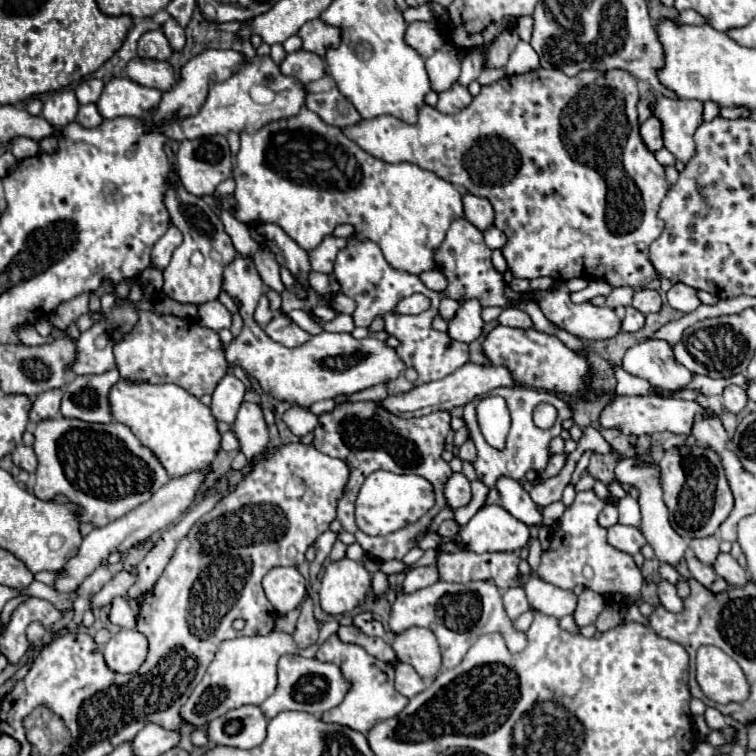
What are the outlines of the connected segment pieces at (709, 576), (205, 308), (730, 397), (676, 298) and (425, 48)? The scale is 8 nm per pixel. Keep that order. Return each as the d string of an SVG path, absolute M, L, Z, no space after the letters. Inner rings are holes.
M687 553L685 561L687 561L687 567L689 567L691 575L693 575L701 585L711 587L711 583L713 583L713 581L715 581L715 577L717 577L717 575L715 575L715 571L713 571L713 567L711 567L711 565L701 563L699 559L695 559L695 555L693 555L693 553Z
M207 301L203 305L199 305L199 313L197 313L197 321L203 327L209 329L225 329L231 327L231 313L225 309L225 305L221 305L221 301Z
M729 385L723 391L723 407L729 409L731 413L739 413L747 403L747 393L745 389L737 387L737 385Z
M673 283L673 287L667 291L667 301L673 309L683 311L683 313L691 313L701 305L695 289L683 283Z
M413 21L409 23L405 41L423 57L431 57L437 49L441 49L447 43L447 35L443 29L435 23L425 23L425 21Z

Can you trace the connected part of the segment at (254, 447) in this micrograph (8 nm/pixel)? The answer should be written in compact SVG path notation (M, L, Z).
M243 403L241 411L237 413L237 419L233 423L233 431L241 443L241 451L253 465L255 459L263 453L269 433L267 433L267 423L263 419L263 409L257 403Z

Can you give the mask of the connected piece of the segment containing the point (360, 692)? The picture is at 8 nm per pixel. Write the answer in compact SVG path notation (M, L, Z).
M333 633L327 641L323 641L319 645L317 657L321 661L329 661L329 663L339 665L343 675L353 683L353 687L347 693L345 701L341 705L333 707L331 711L323 713L323 721L347 725L347 727L351 727L355 731L367 733L375 723L381 723L385 719L395 717L407 705L409 699L405 695L399 695L399 691L395 691L395 687L393 687L393 665L371 657L361 645L345 643L345 641L339 639L337 633Z

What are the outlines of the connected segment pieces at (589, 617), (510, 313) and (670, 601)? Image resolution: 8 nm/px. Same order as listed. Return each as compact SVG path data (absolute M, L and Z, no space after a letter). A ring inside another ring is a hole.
M583 591L579 595L579 605L577 605L577 611L575 611L575 621L579 627L585 627L585 625L591 625L595 623L595 619L599 617L599 613L605 609L607 601L603 599L603 595L595 593L595 591Z
M515 307L503 309L503 313L499 315L497 321L499 321L501 325L507 325L507 327L519 327L519 329L529 329L529 327L533 327L531 317L529 317L523 309L515 309Z
M665 579L657 585L657 595L659 595L659 601L661 601L661 605L665 609L669 609L673 613L677 613L677 611L683 609L683 599L679 599L679 595L675 591L675 585L667 583Z

